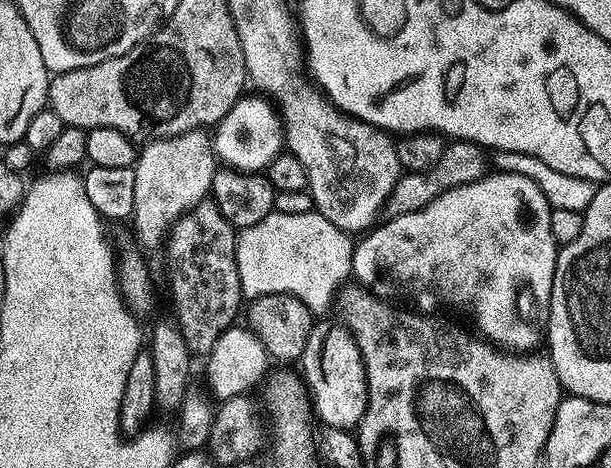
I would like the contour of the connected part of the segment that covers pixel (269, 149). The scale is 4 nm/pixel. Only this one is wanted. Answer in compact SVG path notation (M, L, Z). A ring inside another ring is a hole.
M258 95L250 96L239 98L232 111L218 123L214 131L215 153L229 168L242 172L261 172L282 151L283 126L275 106L269 100Z

